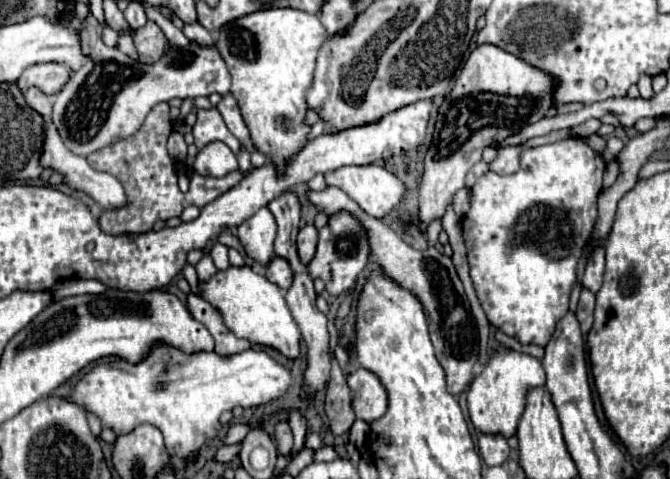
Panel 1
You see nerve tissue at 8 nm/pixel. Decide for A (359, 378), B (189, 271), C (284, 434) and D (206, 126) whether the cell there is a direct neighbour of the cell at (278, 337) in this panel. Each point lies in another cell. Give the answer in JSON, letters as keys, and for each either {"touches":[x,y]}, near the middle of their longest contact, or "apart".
{"A":"apart","B":{"touches":[198,287]},"C":"apart","D":"apart"}

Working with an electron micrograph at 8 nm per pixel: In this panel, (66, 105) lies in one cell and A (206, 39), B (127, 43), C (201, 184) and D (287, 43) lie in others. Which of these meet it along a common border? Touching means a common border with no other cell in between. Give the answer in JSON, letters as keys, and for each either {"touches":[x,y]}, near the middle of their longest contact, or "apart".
{"A":{"touches":[204,45]},"B":{"touches":[126,54]},"C":{"touches":[131,134]},"D":{"touches":[225,65]}}

